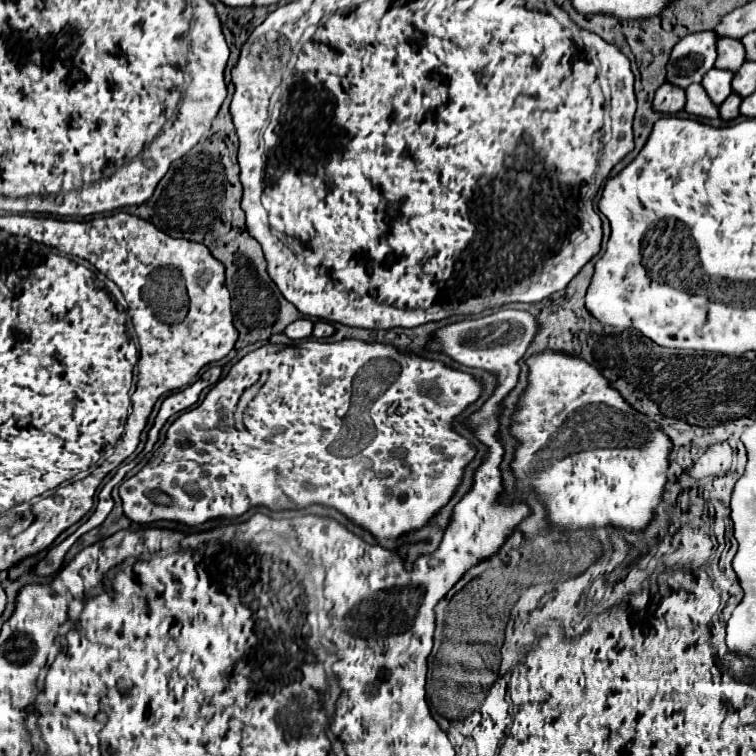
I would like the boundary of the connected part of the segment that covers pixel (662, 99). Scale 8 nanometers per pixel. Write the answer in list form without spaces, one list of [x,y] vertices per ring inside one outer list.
[[[665,81],[655,93],[653,109],[663,111],[663,113],[675,113],[675,111],[681,111],[685,107],[685,101],[687,101],[685,89],[669,87],[669,83]]]

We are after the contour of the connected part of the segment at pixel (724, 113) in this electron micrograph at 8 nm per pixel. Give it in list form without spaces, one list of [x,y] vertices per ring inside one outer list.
[[[731,93],[731,95],[721,103],[721,107],[719,107],[721,117],[723,117],[723,119],[737,119],[737,117],[739,117],[739,103],[741,103],[741,101],[743,101],[741,95]]]

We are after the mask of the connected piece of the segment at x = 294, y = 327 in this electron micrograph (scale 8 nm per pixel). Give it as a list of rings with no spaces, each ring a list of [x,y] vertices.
[[[299,319],[285,329],[285,335],[289,339],[307,339],[311,337],[311,333],[313,333],[313,323],[309,319]]]

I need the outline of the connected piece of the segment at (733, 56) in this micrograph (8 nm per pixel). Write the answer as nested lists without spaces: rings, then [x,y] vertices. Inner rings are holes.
[[[719,39],[717,43],[719,55],[715,61],[715,67],[737,71],[745,63],[745,51],[741,39]]]

